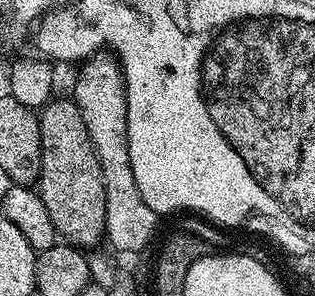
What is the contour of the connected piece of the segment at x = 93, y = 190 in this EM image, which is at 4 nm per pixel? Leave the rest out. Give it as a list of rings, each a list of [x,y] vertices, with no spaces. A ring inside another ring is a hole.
[[[70,97],[58,98],[51,98],[38,115],[42,168],[36,190],[59,236],[79,249],[94,249],[106,234],[104,177],[80,109]]]

